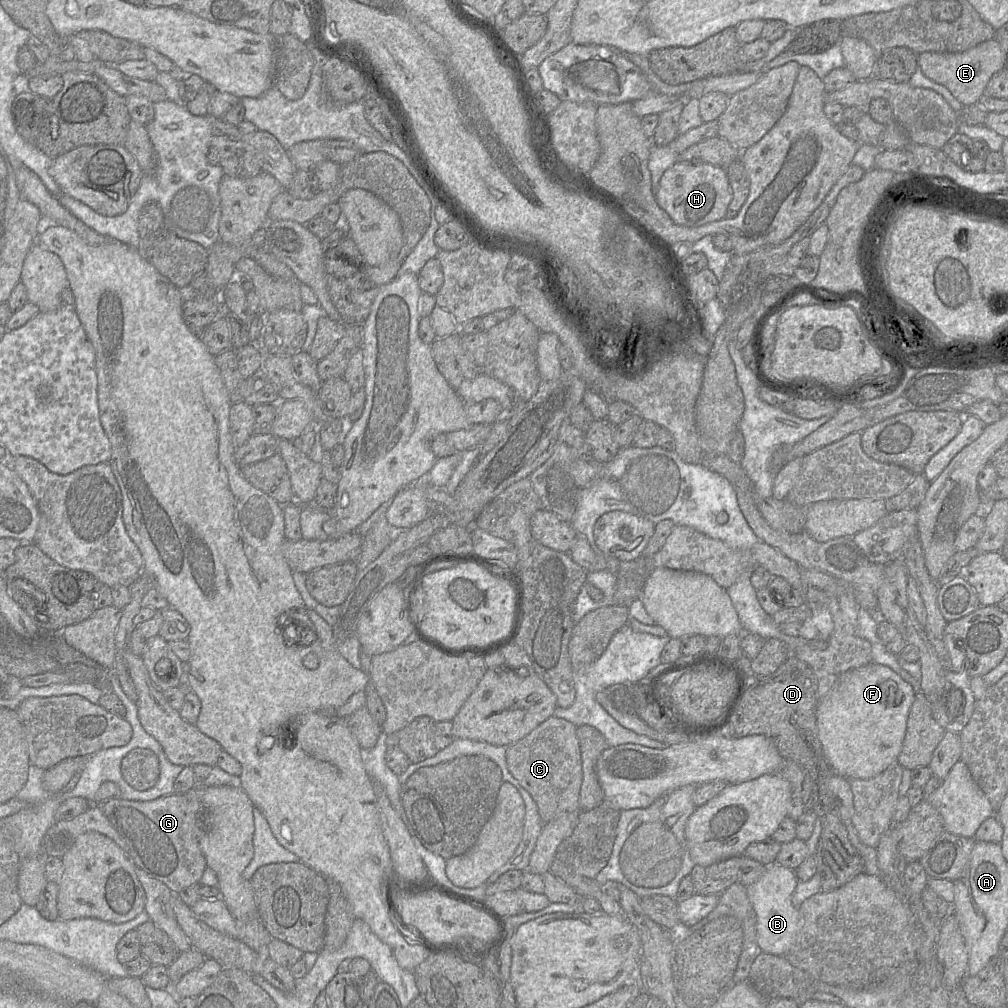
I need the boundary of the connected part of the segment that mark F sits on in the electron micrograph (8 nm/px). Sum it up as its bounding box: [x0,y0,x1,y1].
[816,663,916,779]

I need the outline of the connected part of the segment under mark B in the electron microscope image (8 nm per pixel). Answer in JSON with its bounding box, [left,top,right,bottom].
[747,863,801,956]

